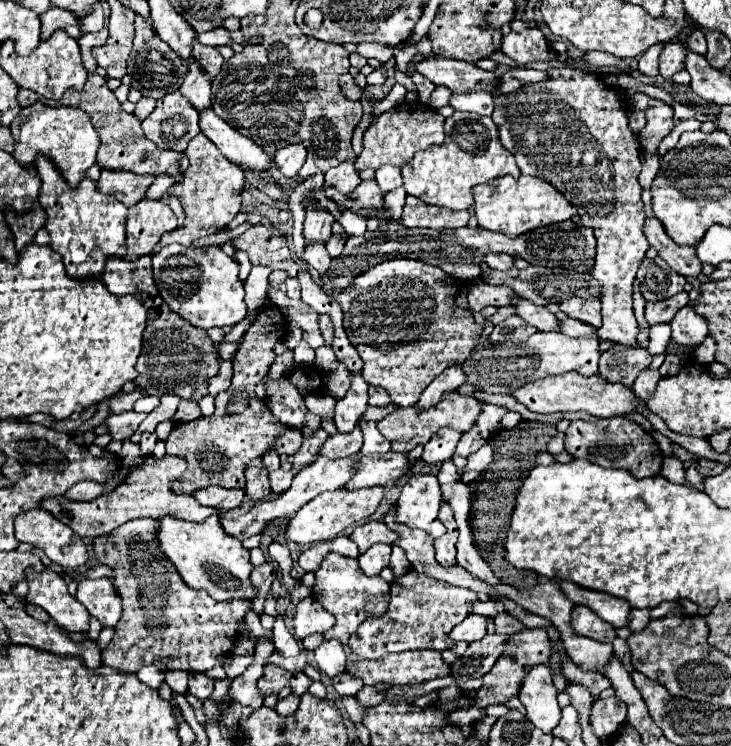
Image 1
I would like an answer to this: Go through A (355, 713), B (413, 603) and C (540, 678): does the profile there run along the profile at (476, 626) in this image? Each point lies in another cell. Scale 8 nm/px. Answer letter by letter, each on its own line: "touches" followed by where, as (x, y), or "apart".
A: apart
B: touches (456, 625)
C: apart

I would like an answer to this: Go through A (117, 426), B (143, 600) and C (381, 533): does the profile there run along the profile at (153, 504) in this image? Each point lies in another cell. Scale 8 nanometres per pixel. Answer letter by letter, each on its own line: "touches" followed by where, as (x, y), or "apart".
A: apart
B: touches (133, 519)
C: apart

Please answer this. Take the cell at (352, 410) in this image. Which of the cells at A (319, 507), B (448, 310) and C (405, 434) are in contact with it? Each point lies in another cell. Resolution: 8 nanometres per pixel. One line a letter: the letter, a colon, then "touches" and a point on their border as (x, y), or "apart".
A: apart
B: touches (364, 379)
C: apart

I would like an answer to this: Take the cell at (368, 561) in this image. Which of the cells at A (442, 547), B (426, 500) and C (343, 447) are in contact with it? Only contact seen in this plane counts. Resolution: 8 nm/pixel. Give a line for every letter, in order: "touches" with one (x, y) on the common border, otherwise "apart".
A: apart
B: apart
C: apart

